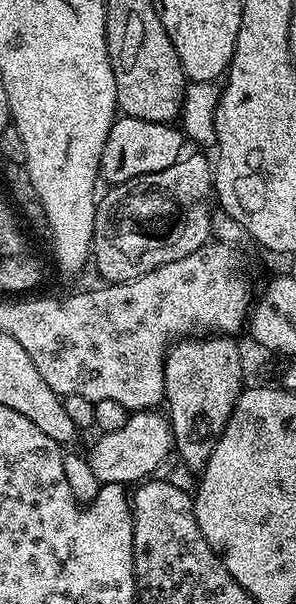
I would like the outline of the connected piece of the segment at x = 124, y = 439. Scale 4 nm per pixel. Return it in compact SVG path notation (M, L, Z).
M146 410L132 413L126 424L114 432L98 435L93 449L87 452L91 470L101 484L123 484L126 486L144 482L154 475L153 472L174 451L173 427L169 424L168 415L157 410Z

